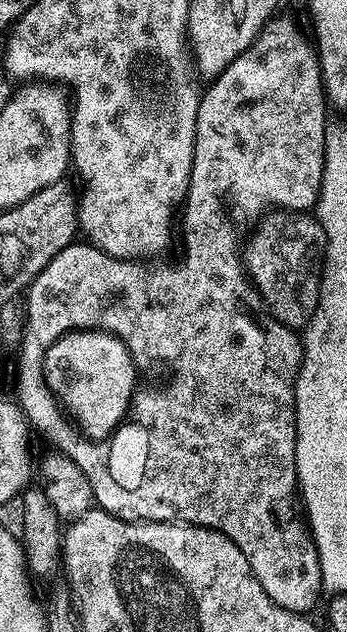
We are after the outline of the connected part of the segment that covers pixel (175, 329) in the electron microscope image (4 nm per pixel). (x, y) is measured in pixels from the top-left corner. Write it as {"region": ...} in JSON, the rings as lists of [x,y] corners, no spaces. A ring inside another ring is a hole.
{"region":[[[272,19],[268,21],[267,28],[260,33],[259,37],[255,40],[251,46],[244,51],[241,55],[237,55],[237,59],[233,59],[233,63],[229,63],[229,67],[225,67],[222,73],[218,74],[214,78],[215,81],[211,86],[202,90],[199,99],[199,110],[197,111],[197,131],[195,132],[195,150],[193,151],[193,167],[191,168],[191,178],[189,179],[189,185],[187,187],[186,196],[181,202],[181,210],[183,209],[183,254],[180,255],[176,261],[151,261],[152,259],[128,259],[126,257],[114,257],[109,255],[105,251],[101,251],[96,245],[90,243],[72,243],[69,247],[65,247],[65,251],[61,251],[55,258],[42,269],[39,274],[36,275],[34,281],[27,286],[25,290],[25,320],[23,322],[23,340],[18,342],[17,349],[19,349],[19,393],[20,397],[17,397],[17,404],[19,409],[25,416],[27,416],[27,424],[36,434],[40,433],[45,440],[48,441],[50,448],[56,453],[63,453],[69,459],[73,459],[73,463],[77,463],[77,467],[81,467],[85,473],[91,473],[91,449],[87,449],[87,453],[83,453],[83,442],[87,437],[80,435],[77,432],[74,424],[68,423],[68,425],[55,425],[55,407],[57,409],[56,402],[53,400],[51,389],[46,383],[46,377],[43,374],[43,360],[46,357],[46,351],[48,347],[53,344],[60,336],[66,333],[68,330],[80,330],[80,329],[94,329],[98,327],[100,330],[107,330],[109,333],[114,333],[127,345],[128,351],[134,355],[140,355],[140,353],[147,353],[147,369],[151,372],[151,377],[155,382],[151,385],[151,390],[147,393],[147,398],[143,401],[143,414],[139,418],[132,420],[130,424],[123,423],[119,425],[115,430],[113,436],[110,438],[115,443],[115,453],[111,453],[111,477],[99,477],[99,469],[95,469],[95,477],[88,477],[89,483],[93,487],[93,495],[95,496],[95,505],[98,508],[107,510],[108,513],[121,515],[125,521],[137,521],[137,522],[149,522],[149,521],[169,521],[172,523],[186,523],[189,525],[203,525],[206,529],[219,529],[229,539],[233,539],[233,543],[237,543],[237,547],[245,555],[245,559],[249,559],[249,567],[255,572],[256,579],[261,583],[261,587],[265,587],[265,591],[269,595],[269,599],[273,599],[273,603],[277,603],[281,607],[285,607],[289,611],[294,613],[306,614],[307,609],[311,609],[315,605],[315,600],[318,599],[319,593],[321,594],[321,588],[323,586],[323,580],[321,579],[321,567],[319,566],[319,552],[315,549],[315,543],[311,539],[311,534],[305,524],[302,516],[295,517],[295,509],[297,513],[297,490],[299,488],[299,480],[297,479],[297,471],[295,470],[295,380],[299,374],[299,368],[303,366],[303,342],[300,334],[294,329],[290,329],[287,325],[282,325],[280,321],[272,319],[266,312],[254,313],[251,310],[251,296],[256,296],[257,290],[249,280],[247,270],[245,268],[245,261],[241,254],[245,249],[245,238],[248,236],[247,231],[257,222],[264,220],[263,212],[266,211],[270,205],[280,205],[279,209],[283,211],[311,211],[314,210],[318,200],[319,192],[321,191],[321,179],[323,178],[323,152],[327,146],[327,138],[329,136],[329,130],[327,130],[327,113],[329,114],[329,106],[327,104],[327,95],[323,91],[323,76],[321,75],[321,69],[319,67],[319,56],[315,52],[312,42],[295,27],[291,21],[279,21],[280,19]]]}

